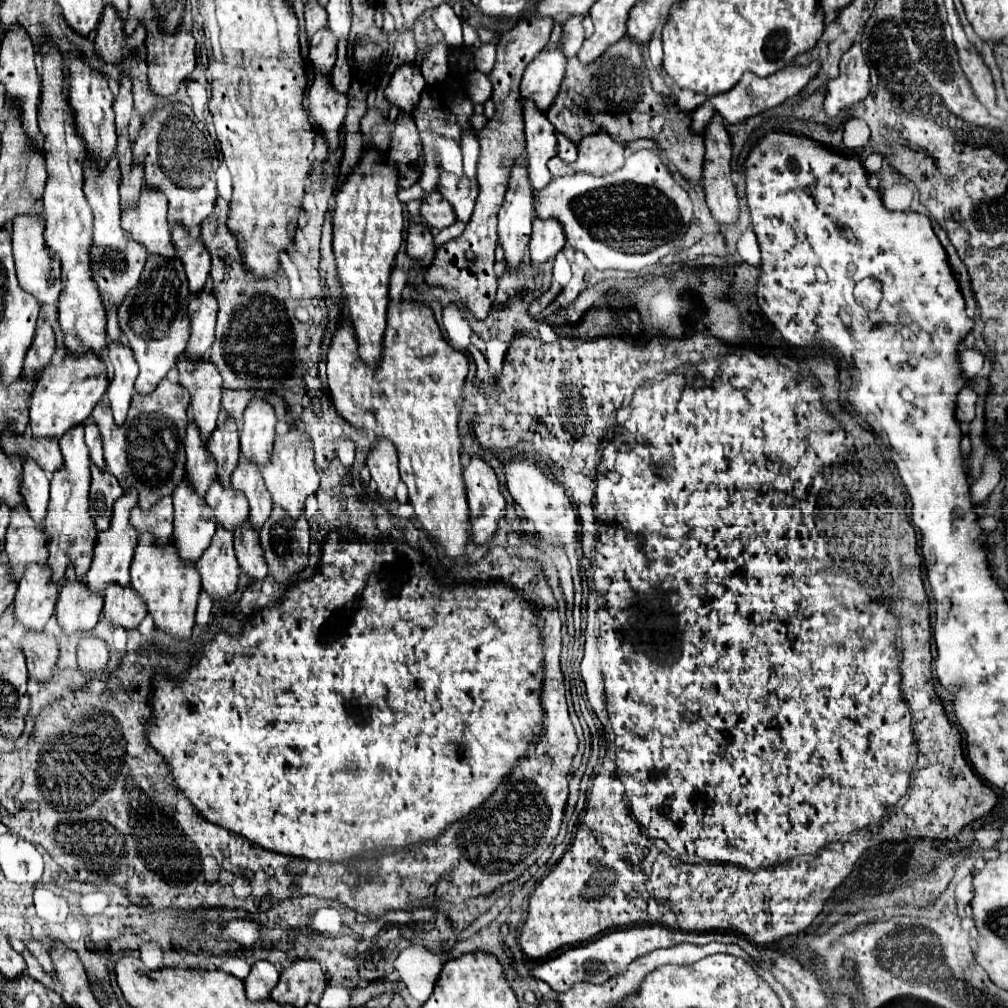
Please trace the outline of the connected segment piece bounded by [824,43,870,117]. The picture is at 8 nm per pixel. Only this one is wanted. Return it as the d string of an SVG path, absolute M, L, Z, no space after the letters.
M854 43L840 59L840 75L828 79L824 109L830 117L836 117L842 109L856 101L862 101L870 91L868 65L860 51L860 43Z

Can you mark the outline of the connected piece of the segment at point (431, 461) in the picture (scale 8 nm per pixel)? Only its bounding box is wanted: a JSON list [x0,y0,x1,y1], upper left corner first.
[326,299,470,557]

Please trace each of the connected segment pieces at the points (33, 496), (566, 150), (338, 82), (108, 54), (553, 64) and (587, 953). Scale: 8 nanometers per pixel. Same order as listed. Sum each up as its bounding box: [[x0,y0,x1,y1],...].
[[22,457,50,523],[556,133,576,163],[330,37,350,93],[96,5,146,63],[520,37,566,111],[532,925,678,991]]

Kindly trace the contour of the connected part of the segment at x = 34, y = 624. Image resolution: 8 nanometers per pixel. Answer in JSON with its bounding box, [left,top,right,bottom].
[14,565,58,631]

